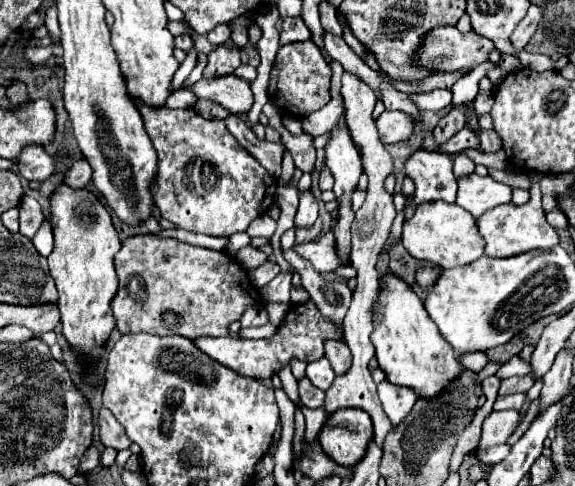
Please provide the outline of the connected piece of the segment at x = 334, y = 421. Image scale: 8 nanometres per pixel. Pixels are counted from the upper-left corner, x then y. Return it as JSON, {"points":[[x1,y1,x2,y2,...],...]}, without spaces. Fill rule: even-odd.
{"points":[[339,409,329,415,319,433,323,451,345,467,355,467,373,441,373,421,363,409]]}

